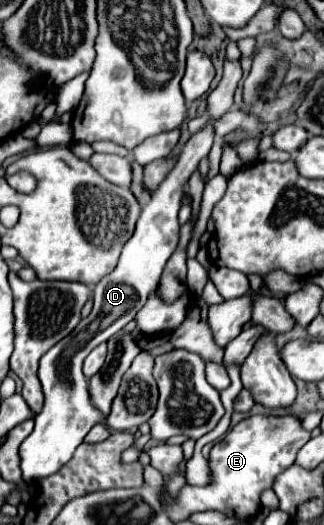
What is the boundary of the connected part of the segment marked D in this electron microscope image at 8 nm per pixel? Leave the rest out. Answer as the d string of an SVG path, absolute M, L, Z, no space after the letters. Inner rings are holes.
M207 123L203 129L191 135L191 139L187 141L187 145L179 155L175 169L167 175L167 179L159 185L159 189L151 193L151 201L141 209L135 233L123 245L117 267L95 285L91 315L81 319L79 325L67 337L63 337L63 341L53 345L53 349L49 349L49 353L41 357L39 381L45 393L45 405L43 405L43 411L35 417L33 433L19 447L19 459L21 459L19 467L27 483L35 483L43 477L59 473L59 469L71 461L75 449L83 443L91 427L101 423L101 413L91 405L91 399L89 399L87 379L83 375L83 359L97 345L105 343L111 335L115 335L121 327L125 327L145 305L149 293L159 285L161 273L169 257L175 253L179 245L177 213L181 207L185 183L189 181L191 173L197 169L199 161L209 153L213 139L215 139L215 129L211 123Z

